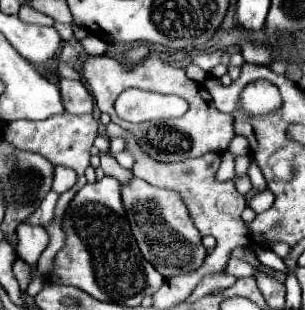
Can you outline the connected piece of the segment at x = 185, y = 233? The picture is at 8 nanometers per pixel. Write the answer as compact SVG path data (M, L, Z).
M133 178L127 186L123 186L123 206L127 210L127 218L133 228L133 236L141 248L141 254L165 278L193 272L203 264L207 250L201 244L201 234L193 226L191 216L187 214L187 208L183 206L183 200L177 194Z

